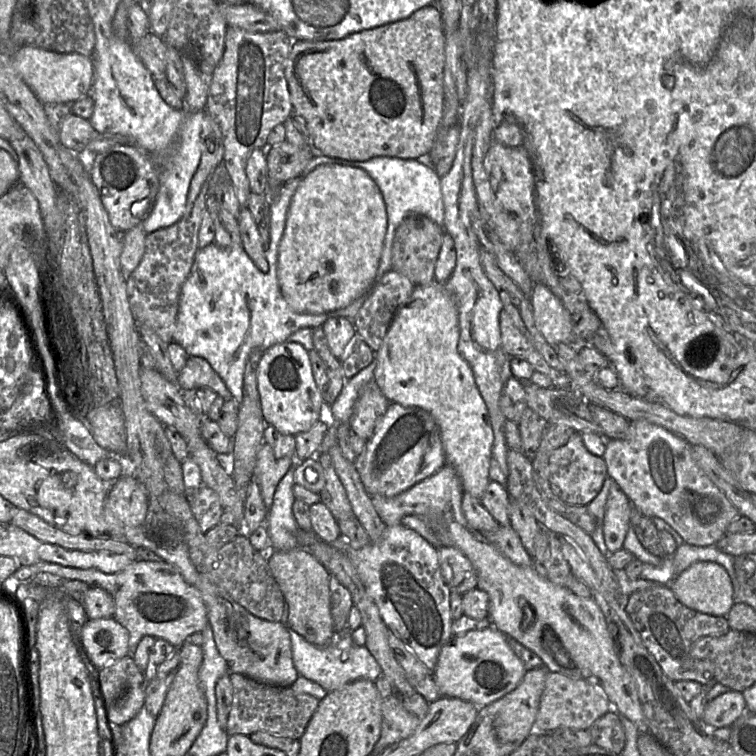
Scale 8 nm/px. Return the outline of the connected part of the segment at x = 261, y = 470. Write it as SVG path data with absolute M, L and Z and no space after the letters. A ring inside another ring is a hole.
M266 443L260 446L252 480L260 487L267 510L272 505L278 484L296 461L295 456L276 458L272 447Z

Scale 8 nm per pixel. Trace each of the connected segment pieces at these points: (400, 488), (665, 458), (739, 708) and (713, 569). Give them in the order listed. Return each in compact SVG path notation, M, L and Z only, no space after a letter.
M391 403L355 467L368 495L396 496L446 465L438 424L425 409Z
M645 420L630 421L624 439L607 442L604 461L608 477L618 483L629 500L643 515L659 517L666 521L683 538L684 542L696 546L711 546L727 533L729 524L742 516L738 508L727 498L698 467L691 454L691 444L684 438L665 428Z
M729 691L708 702L702 721L708 728L724 728L735 723L747 713L741 692Z
M710 561L696 562L675 577L669 588L686 607L713 616L727 616L734 604L734 590L726 569Z

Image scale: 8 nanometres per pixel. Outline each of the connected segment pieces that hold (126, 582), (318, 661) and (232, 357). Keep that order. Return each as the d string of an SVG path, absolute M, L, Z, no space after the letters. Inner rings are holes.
M135 560L125 569L116 573L39 562L21 565L14 572L14 576L24 582L31 581L41 573L50 573L65 580L80 580L90 587L101 587L110 593L115 602L113 618L129 632L130 652L128 656L133 657L138 643L144 636L162 638L175 647L180 647L188 636L201 632L209 623L207 609L199 591L184 580L176 567L163 560Z
M287 604L280 622L287 628L290 634L293 664L299 676L318 683L327 692L337 690L359 679L375 682L383 674L381 666L367 647L355 645L349 637L348 639L340 639L336 637L335 632L331 643L324 647L308 642L290 627Z
M315 155L299 176L269 196L271 229L265 251L269 266L267 272L255 266L243 247L223 249L211 243L198 249L191 271L181 287L173 341L180 344L189 356L207 360L240 404L244 396L246 362L252 350L266 351L275 344L286 342L297 330L320 327L331 318L328 312L303 314L291 309L281 293L277 276L279 246L291 200L300 183L314 169L325 164L342 164L328 160L330 157Z

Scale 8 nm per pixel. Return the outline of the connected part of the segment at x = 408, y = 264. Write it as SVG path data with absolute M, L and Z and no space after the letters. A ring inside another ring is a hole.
M422 215L403 219L395 231L392 245L392 270L407 277L414 285L435 281L435 265L443 242L444 228Z

